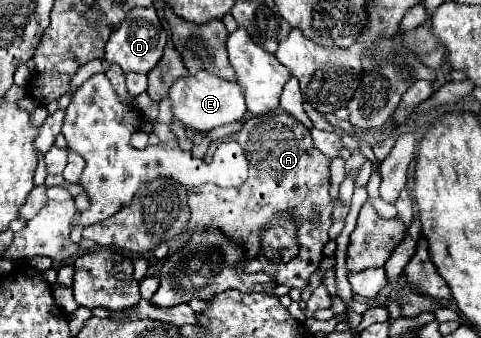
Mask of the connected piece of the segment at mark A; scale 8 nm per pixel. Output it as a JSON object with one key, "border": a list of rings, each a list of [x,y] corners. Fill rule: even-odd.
{"border":[[[281,111],[275,115],[261,115],[251,117],[243,123],[243,129],[235,135],[235,139],[247,159],[249,159],[249,177],[241,187],[217,187],[217,185],[201,185],[189,189],[189,223],[183,233],[195,233],[199,229],[219,229],[225,237],[235,239],[243,245],[245,259],[243,259],[243,271],[247,273],[267,273],[271,275],[277,285],[297,287],[303,289],[319,267],[323,255],[323,245],[329,241],[329,227],[331,227],[331,213],[335,207],[335,199],[329,195],[331,189],[331,157],[317,151],[313,145],[309,129],[295,121],[293,115]],[[311,205],[321,211],[321,221],[313,223],[309,221],[309,209]],[[289,213],[297,221],[297,235],[299,235],[299,251],[297,255],[287,263],[271,261],[263,255],[261,249],[261,235],[269,229],[269,223]]]}

